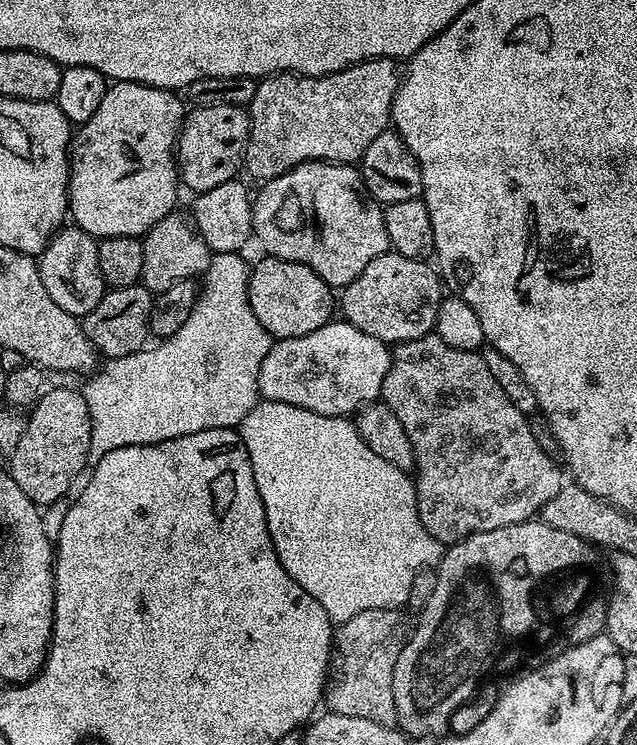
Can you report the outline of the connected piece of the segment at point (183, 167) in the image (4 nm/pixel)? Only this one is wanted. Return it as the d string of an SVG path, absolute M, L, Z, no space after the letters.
M241 105L193 107L185 115L176 141L178 176L192 194L209 192L222 182L235 180L244 168L244 151L248 145L248 114Z

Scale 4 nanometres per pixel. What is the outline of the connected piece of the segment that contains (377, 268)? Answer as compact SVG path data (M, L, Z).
M394 251L383 252L354 282L350 282L343 288L341 298L338 300L338 308L344 311L343 319L362 330L363 333L373 338L378 338L382 343L395 346L402 342L410 342L414 338L422 338L429 335L436 327L438 318L438 306L442 299L442 277L435 267L427 259L415 260L406 258Z

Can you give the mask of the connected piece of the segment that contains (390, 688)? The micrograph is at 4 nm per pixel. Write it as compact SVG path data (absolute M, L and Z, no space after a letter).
M399 608L362 610L335 629L328 683L324 686L327 711L370 718L370 722L382 722L382 726L396 724L394 662L398 662L398 654L402 654L410 635L410 620L408 624L404 614Z

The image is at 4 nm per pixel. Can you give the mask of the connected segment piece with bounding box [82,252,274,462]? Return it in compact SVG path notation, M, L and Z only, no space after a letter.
M217 252L212 257L210 266L202 277L200 284L200 296L194 302L194 306L190 310L190 318L186 318L186 322L182 322L179 330L174 330L174 334L163 337L159 342L153 343L151 346L145 346L140 351L123 356L117 360L112 360L104 369L93 371L87 377L88 380L82 385L82 391L86 398L86 406L90 410L90 454L89 461L95 462L101 460L106 454L110 454L110 450L118 450L126 446L146 446L147 444L161 444L167 440L177 440L186 434L198 434L198 430L214 430L215 428L236 428L246 418L246 414L250 414L250 410L261 399L258 376L262 367L263 359L266 358L274 343L274 338L266 330L266 326L262 326L262 322L258 322L258 317L254 315L254 310L250 310L250 298L248 297L248 273L250 271L249 261L243 260L240 252Z

